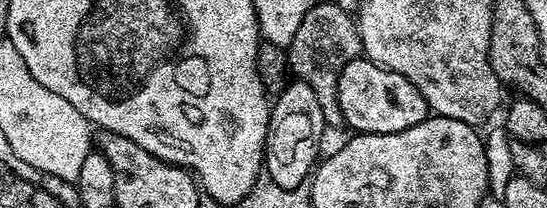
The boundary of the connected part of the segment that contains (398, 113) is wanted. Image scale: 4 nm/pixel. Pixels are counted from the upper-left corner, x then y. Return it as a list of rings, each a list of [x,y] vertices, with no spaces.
[[[358,57],[350,61],[342,69],[338,85],[339,103],[342,105],[342,113],[345,118],[346,128],[354,127],[354,132],[363,135],[386,135],[387,133],[399,133],[403,129],[411,129],[411,125],[419,125],[430,114],[427,101],[407,77],[403,77],[394,71],[388,71],[385,67],[380,67],[378,63],[373,63],[364,57]]]

